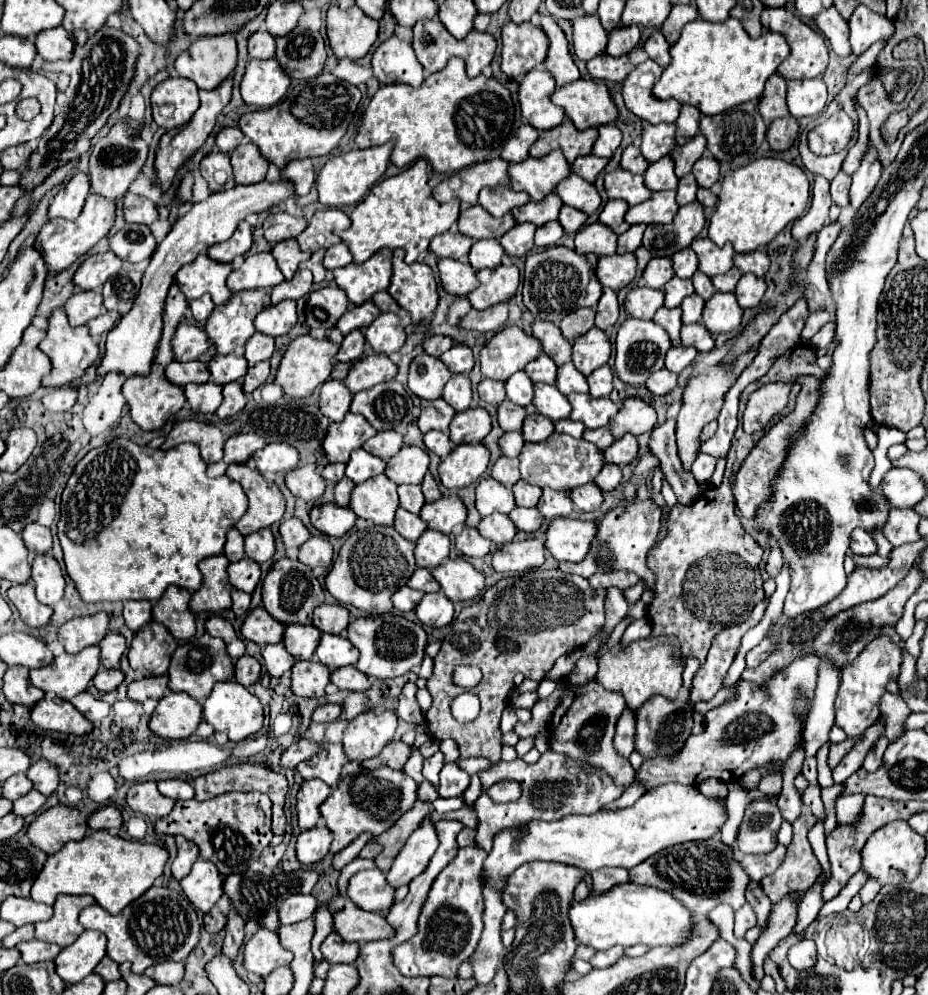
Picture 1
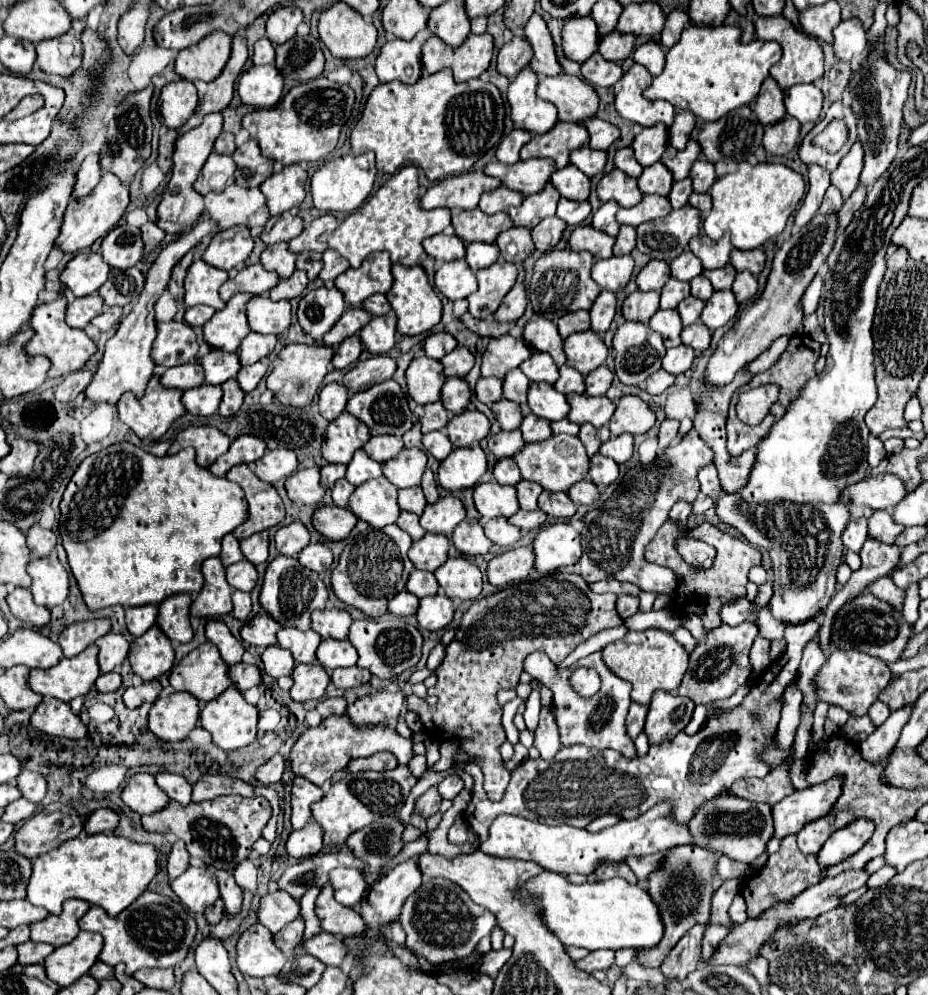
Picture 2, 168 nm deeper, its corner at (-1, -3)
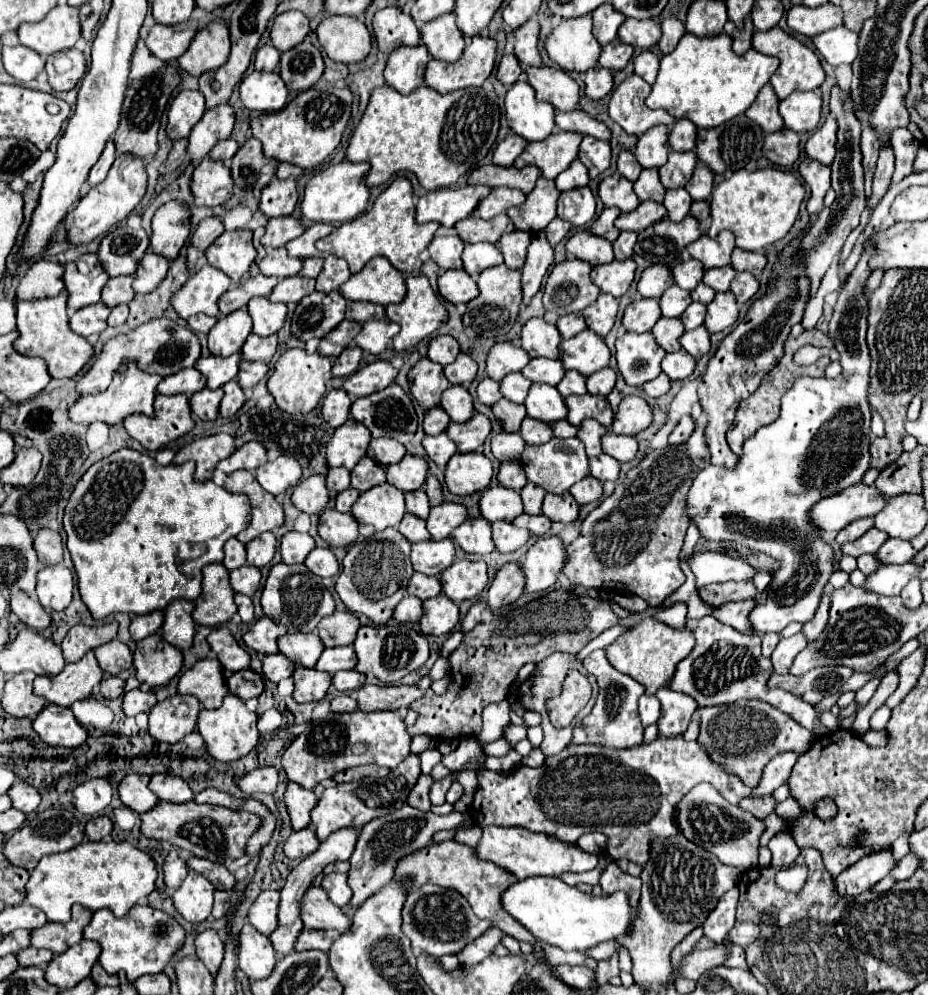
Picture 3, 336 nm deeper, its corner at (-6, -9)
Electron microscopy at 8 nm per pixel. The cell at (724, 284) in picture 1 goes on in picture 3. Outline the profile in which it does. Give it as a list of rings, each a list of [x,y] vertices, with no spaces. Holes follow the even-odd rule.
[[[729,265],[723,267],[723,269],[711,269],[711,271],[705,271],[705,277],[703,281],[707,285],[711,285],[715,291],[729,291],[729,285],[735,277],[735,269],[731,269]]]

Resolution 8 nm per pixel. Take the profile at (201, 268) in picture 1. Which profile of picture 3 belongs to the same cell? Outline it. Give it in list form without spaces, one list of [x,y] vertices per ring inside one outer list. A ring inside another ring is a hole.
[[[203,265],[203,269],[193,273],[187,283],[173,295],[171,305],[183,319],[189,319],[197,313],[219,317],[221,313],[217,301],[229,289],[229,285],[231,279],[223,271],[211,265]]]

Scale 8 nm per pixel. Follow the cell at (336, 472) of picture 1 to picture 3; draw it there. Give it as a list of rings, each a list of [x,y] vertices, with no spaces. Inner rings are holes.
[[[343,467],[329,469],[329,473],[327,473],[327,489],[331,491],[331,495],[337,495],[347,487],[349,487],[349,471],[343,469]]]

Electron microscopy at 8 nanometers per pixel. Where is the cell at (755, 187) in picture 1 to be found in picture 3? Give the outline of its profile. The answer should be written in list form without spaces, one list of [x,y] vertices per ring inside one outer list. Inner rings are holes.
[[[773,167],[757,169],[753,173],[749,173],[747,169],[739,169],[713,189],[713,223],[709,229],[709,237],[717,237],[723,229],[729,229],[735,235],[737,247],[743,251],[757,251],[767,245],[773,245],[775,241],[783,239],[793,227],[803,197],[805,187],[791,173]]]

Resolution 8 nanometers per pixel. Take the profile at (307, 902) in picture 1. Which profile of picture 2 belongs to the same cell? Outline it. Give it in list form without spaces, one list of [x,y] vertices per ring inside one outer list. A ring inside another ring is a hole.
[[[270,891],[262,895],[258,905],[258,923],[262,923],[272,933],[278,933],[284,925],[296,919],[300,913],[300,905],[294,897],[286,895],[286,891]]]

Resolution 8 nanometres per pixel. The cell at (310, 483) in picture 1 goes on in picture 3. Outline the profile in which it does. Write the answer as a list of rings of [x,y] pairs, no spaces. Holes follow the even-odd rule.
[[[311,475],[293,487],[293,505],[305,513],[321,513],[329,501],[325,475]]]

